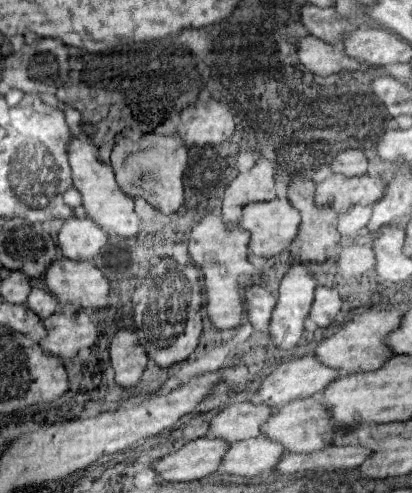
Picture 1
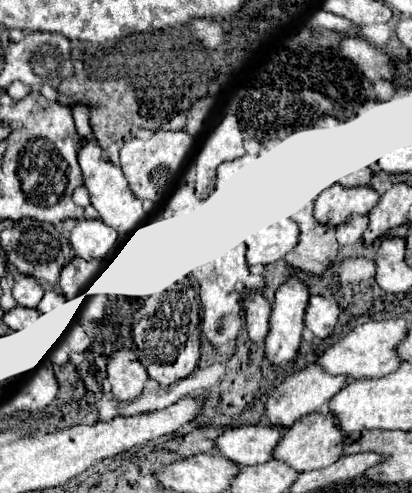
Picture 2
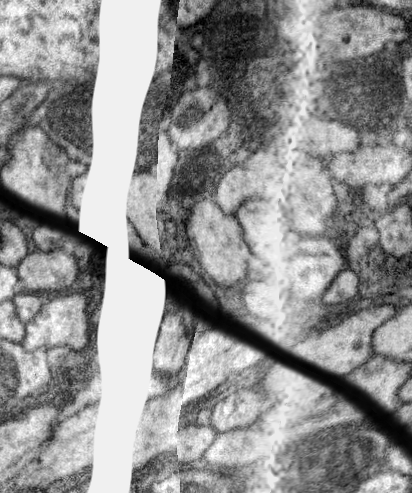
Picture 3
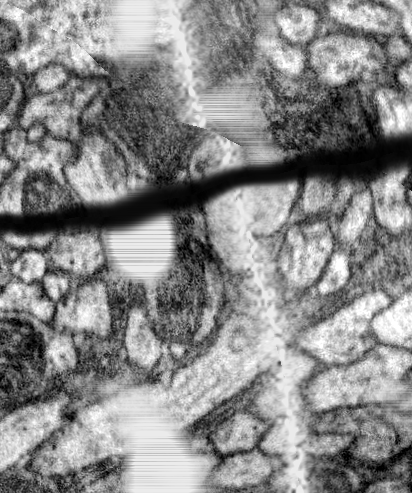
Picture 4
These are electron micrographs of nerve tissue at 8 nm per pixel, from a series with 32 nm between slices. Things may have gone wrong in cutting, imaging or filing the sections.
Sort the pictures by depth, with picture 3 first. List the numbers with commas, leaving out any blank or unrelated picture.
3, 4, 1, 2

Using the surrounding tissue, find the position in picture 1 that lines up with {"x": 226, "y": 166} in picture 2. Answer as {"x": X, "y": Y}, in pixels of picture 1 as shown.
{"x": 255, "y": 207}

